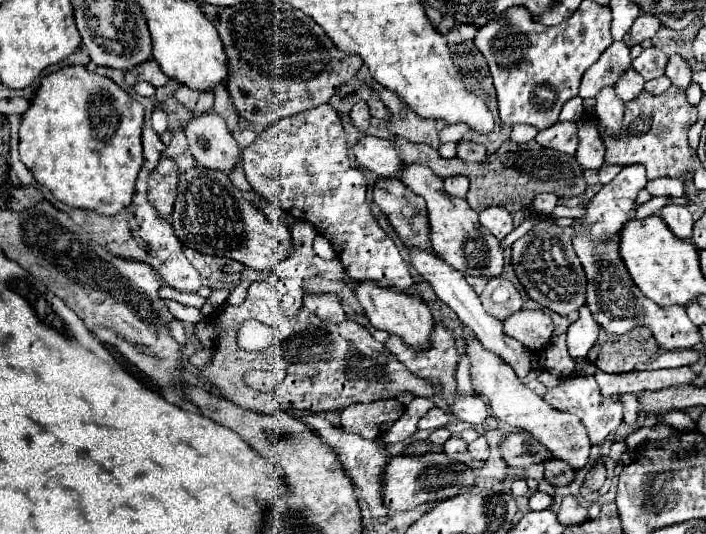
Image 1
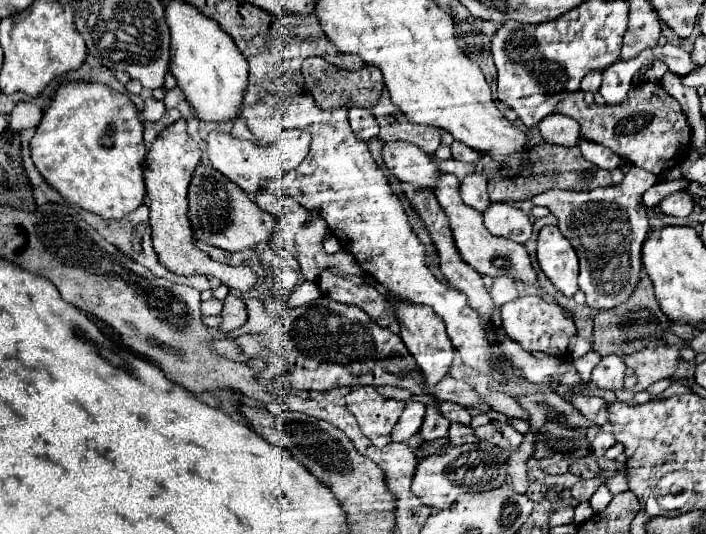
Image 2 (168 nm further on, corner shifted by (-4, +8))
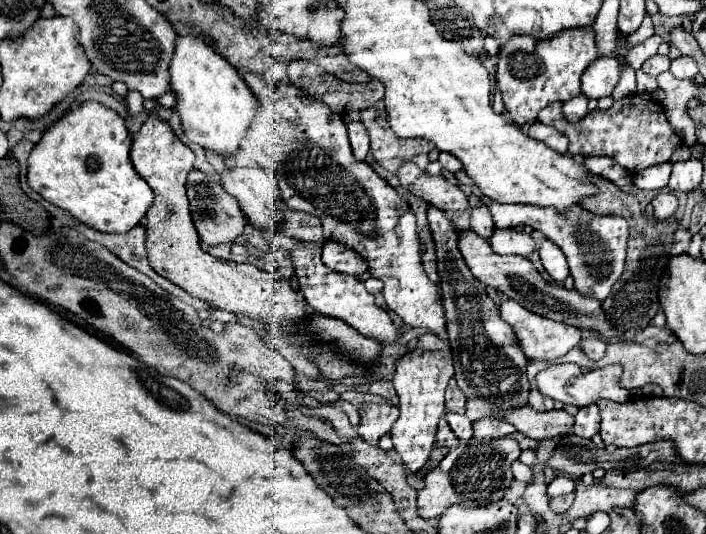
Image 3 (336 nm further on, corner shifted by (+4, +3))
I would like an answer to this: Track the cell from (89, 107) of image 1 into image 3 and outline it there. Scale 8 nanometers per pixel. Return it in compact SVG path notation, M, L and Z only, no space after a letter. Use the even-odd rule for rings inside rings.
M86 101L76 111L68 111L58 123L54 123L44 133L42 141L32 149L28 159L28 183L48 203L68 211L74 219L88 225L90 229L102 233L126 233L140 223L154 199L152 189L130 163L130 145L132 135L126 129L124 119L106 105Z

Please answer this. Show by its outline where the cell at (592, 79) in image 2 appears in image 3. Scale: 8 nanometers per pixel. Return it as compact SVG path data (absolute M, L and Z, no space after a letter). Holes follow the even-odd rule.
M578 95L576 99L566 101L562 109L564 109L564 119L568 123L578 123L588 115L588 99L584 95Z

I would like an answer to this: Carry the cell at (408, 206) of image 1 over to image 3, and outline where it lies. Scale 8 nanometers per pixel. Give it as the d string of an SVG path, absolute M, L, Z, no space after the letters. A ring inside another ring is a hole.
M430 207L428 221L436 243L436 265L440 275L442 303L446 311L446 331L456 367L454 377L460 391L466 395L466 415L472 421L478 421L480 417L496 411L508 411L528 405L528 359L516 341L516 333L506 321L500 319L494 301L486 295L486 285L482 285L468 271L462 253L458 251L458 233L450 219L442 211L436 211L436 207Z

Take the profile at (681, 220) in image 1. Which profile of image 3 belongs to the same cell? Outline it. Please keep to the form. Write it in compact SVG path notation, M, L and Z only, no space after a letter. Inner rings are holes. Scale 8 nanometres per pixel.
M658 193L652 199L652 207L654 207L654 217L656 219L668 219L676 213L678 199L676 199L674 193Z

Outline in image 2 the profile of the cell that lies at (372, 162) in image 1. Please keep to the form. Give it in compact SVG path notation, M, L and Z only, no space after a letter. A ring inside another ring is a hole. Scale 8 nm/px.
M384 142L382 158L386 168L400 180L422 188L434 188L438 166L418 146L408 142Z

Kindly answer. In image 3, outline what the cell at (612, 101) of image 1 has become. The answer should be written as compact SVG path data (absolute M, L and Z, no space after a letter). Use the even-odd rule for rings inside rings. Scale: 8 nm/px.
M614 57L594 59L582 75L582 95L588 99L600 99L612 95L620 79L620 63Z

